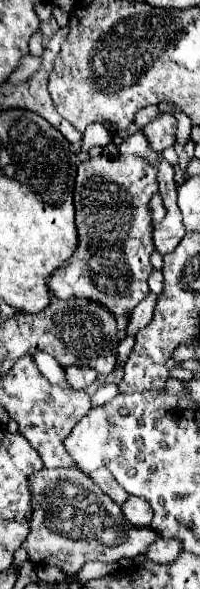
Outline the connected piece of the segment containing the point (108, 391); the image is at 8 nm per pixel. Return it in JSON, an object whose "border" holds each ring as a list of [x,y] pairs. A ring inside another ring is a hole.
{"border":[[[107,384],[100,387],[91,397],[92,408],[104,405],[112,400],[119,393],[118,385]]]}

